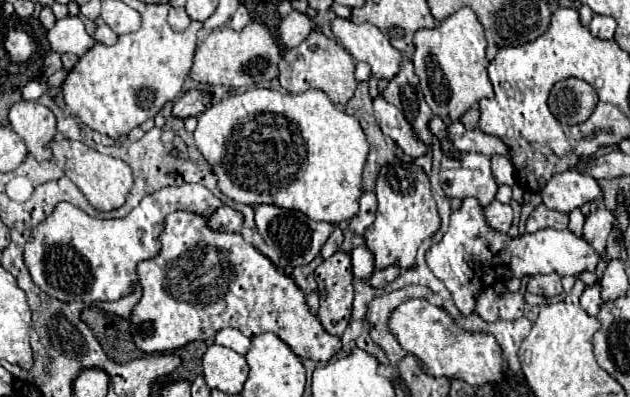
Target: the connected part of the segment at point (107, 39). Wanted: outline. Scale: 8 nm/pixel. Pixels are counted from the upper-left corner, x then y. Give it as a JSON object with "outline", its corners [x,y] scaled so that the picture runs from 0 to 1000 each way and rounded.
{"outline":[[[162,60],[162,65],[156,65],[152,76],[149,76],[149,91],[146,91],[152,106],[162,106],[162,111],[168,111],[168,116],[178,116],[181,106],[184,106],[184,86],[168,65],[168,60]]]}

